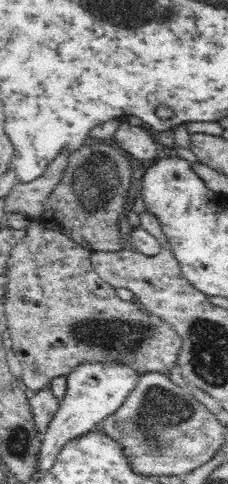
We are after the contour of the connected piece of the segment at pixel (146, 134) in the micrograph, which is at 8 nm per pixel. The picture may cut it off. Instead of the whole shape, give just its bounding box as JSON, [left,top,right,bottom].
[115,123,158,163]

